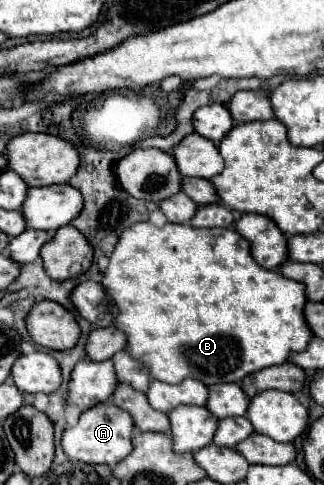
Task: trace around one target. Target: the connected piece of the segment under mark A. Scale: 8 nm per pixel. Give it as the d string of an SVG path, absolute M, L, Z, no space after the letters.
M110 401L98 403L90 407L88 411L84 411L74 427L68 427L62 433L62 449L70 461L82 461L90 465L102 463L102 465L114 467L132 451L132 443L130 443L132 429L134 429L132 417L126 411L112 405Z

